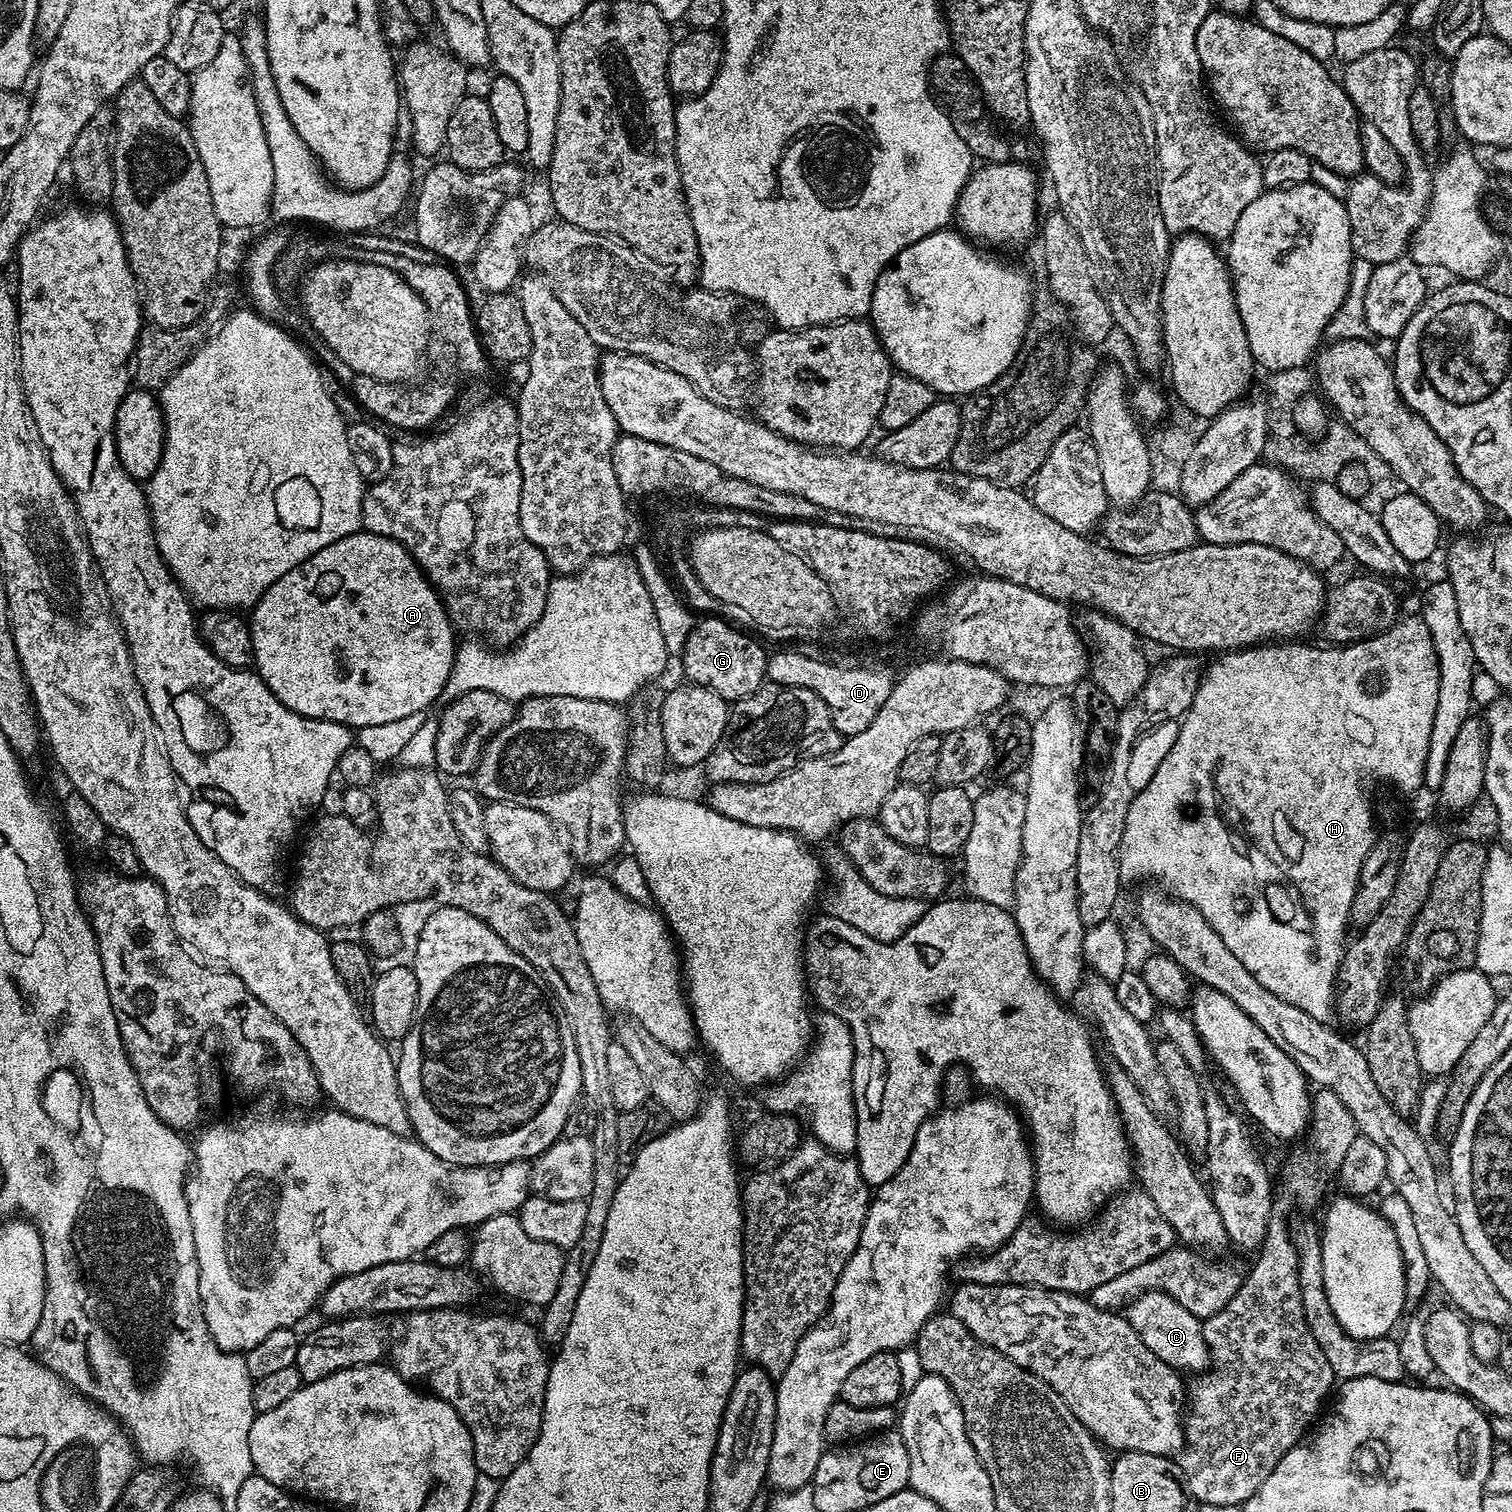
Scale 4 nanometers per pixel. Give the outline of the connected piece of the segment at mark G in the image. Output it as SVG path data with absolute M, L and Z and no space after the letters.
M712 616L709 620L697 619L690 630L690 638L686 638L686 646L682 653L684 660L684 672L689 681L700 684L703 688L714 690L717 694L729 702L745 700L750 694L759 690L761 684L765 683L768 670L769 653L756 640L751 640L744 632L731 628L724 620Z

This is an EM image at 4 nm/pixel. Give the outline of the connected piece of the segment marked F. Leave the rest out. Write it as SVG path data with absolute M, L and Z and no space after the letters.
M1279 1214L1269 1218L1264 1243L1256 1257L1256 1265L1241 1279L1238 1294L1234 1294L1234 1298L1230 1298L1218 1314L1203 1321L1211 1370L1197 1375L1192 1388L1190 1384L1190 1395L1186 1400L1184 1447L1178 1456L1187 1491L1200 1504L1239 1506L1249 1500L1254 1490L1266 1482L1281 1458L1313 1427L1320 1403L1324 1399L1327 1401L1333 1391L1332 1370L1321 1347L1315 1342L1303 1313L1299 1258L1292 1243L1292 1232Z

